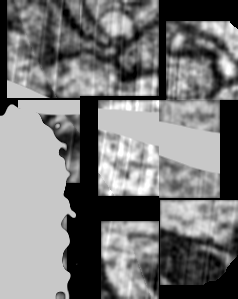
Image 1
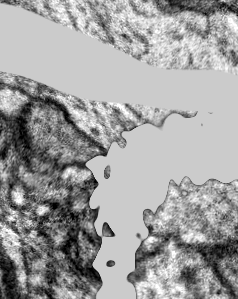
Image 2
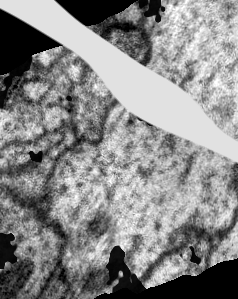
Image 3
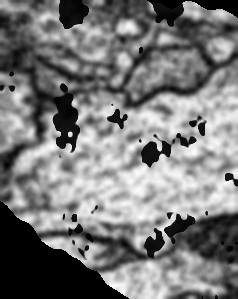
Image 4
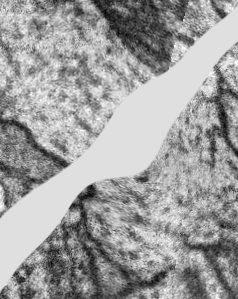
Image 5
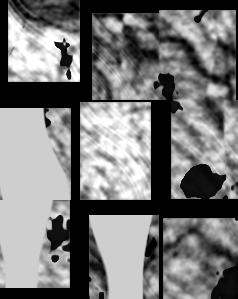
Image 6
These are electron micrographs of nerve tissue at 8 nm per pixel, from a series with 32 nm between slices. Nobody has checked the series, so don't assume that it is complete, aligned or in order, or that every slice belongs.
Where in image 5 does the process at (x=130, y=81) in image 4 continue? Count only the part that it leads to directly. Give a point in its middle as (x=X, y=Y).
(x=8, y=141)

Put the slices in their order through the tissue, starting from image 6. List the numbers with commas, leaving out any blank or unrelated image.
6, 2, 5, 4, 3, 1

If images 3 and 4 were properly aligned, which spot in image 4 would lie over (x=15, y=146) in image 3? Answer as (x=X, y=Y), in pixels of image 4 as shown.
(x=72, y=52)

